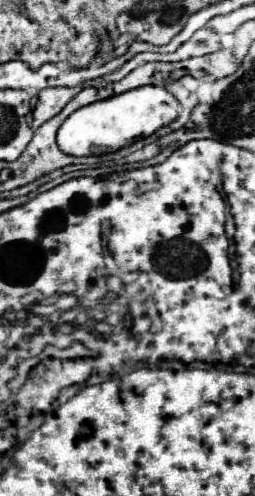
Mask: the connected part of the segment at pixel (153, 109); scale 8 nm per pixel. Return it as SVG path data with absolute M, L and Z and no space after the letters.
M139 86L119 96L111 96L75 110L59 128L57 144L65 154L91 156L107 154L133 144L137 138L151 136L159 128L173 122L179 114L179 102L161 86Z

